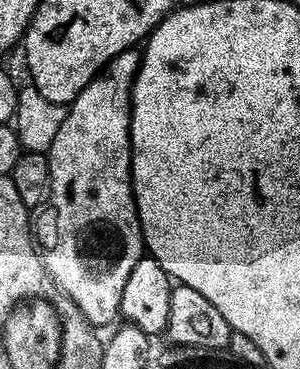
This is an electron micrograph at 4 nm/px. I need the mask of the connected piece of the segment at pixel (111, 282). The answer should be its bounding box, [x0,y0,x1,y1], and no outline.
[35,51,145,326]

